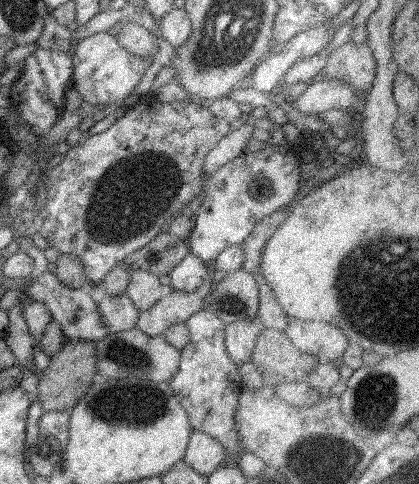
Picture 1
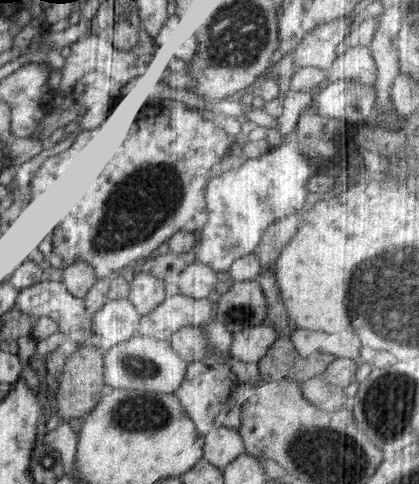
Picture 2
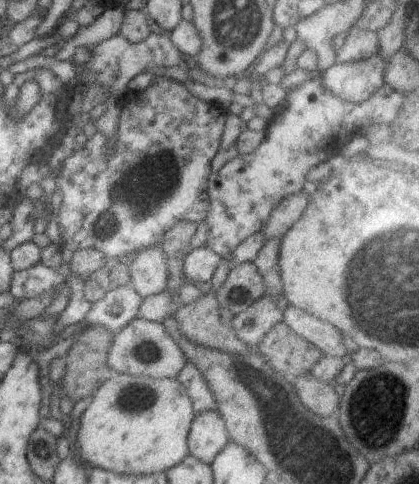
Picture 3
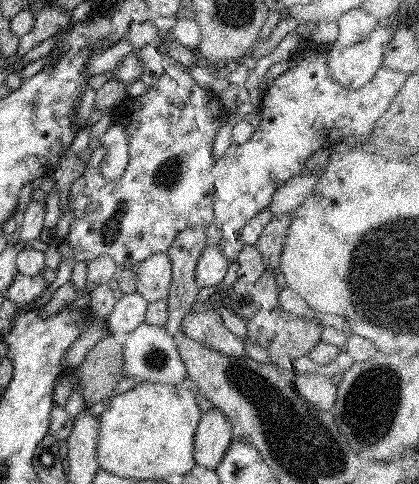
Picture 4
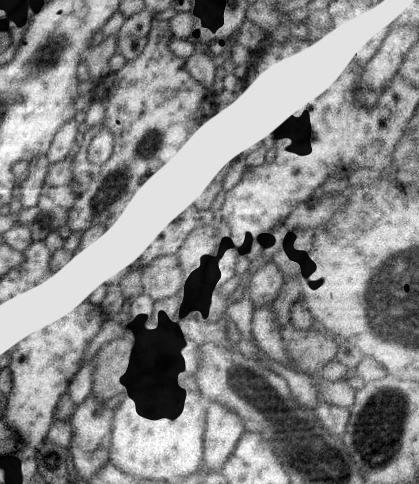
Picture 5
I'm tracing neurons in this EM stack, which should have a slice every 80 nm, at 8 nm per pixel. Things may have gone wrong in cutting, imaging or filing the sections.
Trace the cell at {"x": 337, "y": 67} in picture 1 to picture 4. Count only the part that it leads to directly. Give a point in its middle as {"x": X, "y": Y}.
{"x": 353, "y": 26}

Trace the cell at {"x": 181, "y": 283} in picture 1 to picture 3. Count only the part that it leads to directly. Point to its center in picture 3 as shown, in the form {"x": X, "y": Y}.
{"x": 199, "y": 265}

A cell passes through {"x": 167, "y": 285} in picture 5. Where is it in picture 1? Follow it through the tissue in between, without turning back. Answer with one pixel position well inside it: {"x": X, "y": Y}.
{"x": 143, "y": 288}

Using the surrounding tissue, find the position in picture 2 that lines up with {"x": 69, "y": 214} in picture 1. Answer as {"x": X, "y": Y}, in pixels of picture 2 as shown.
{"x": 74, "y": 228}

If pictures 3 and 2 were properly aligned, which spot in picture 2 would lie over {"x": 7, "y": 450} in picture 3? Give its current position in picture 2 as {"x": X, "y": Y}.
{"x": 9, "y": 462}

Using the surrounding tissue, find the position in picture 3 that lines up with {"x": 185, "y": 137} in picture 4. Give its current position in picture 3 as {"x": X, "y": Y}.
{"x": 180, "y": 127}

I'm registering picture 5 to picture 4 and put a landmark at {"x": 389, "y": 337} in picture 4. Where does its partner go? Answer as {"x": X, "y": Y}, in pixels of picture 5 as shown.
{"x": 399, "y": 354}

